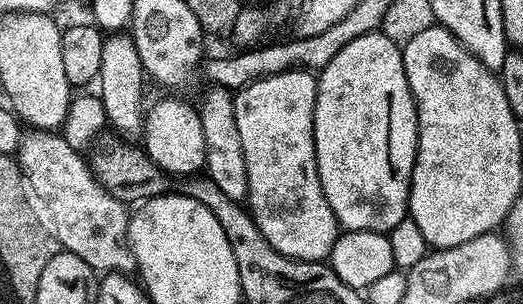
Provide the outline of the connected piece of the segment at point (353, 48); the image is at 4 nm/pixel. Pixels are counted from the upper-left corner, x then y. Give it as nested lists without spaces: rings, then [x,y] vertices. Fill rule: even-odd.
[[[381,30],[369,32],[346,46],[327,65],[317,73],[318,93],[314,107],[314,145],[316,146],[316,166],[320,186],[324,190],[324,198],[328,198],[328,206],[332,206],[332,214],[336,214],[339,225],[352,232],[384,232],[389,234],[396,222],[407,219],[410,207],[410,179],[414,169],[414,159],[418,153],[418,111],[414,108],[414,99],[408,86],[408,78],[404,74],[404,62],[400,45]]]

